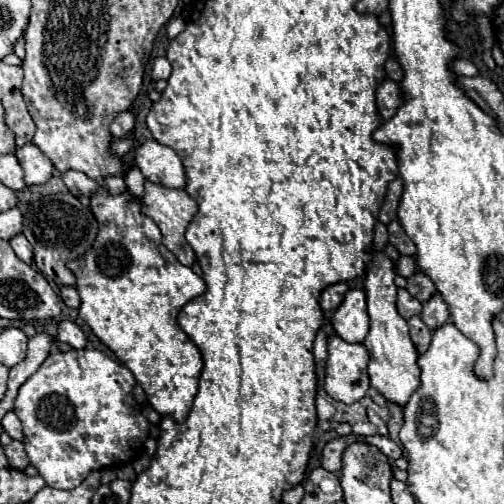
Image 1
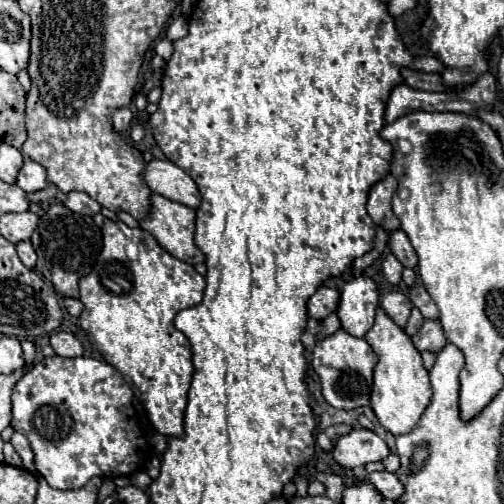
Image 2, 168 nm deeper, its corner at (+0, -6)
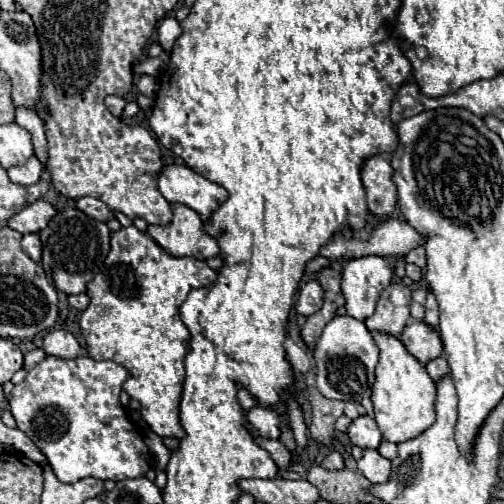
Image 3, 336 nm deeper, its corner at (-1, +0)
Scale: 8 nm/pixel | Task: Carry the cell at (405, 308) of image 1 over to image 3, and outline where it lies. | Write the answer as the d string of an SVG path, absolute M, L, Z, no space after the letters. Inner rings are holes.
M391 283L383 290L376 312L366 320L368 330L382 330L400 336L410 322L411 289L401 283Z

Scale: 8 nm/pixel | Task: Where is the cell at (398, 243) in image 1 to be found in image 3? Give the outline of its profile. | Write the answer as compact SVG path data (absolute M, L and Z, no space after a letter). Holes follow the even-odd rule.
M416 246L416 248L412 248L412 250L404 256L404 260L406 260L406 262L410 262L410 264L416 264L416 266L420 266L420 268L424 268L424 266L426 266L424 246Z

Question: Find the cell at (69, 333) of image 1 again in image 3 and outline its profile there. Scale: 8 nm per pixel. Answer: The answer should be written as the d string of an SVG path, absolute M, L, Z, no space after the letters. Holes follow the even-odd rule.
M50 330L44 336L46 354L60 356L60 358L76 358L80 354L80 344L68 330Z

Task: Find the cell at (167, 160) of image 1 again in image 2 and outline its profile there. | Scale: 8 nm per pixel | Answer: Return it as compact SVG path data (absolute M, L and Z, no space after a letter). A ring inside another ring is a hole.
M153 160L145 168L147 186L173 202L197 208L201 204L201 194L191 176L187 176L179 166L169 160Z

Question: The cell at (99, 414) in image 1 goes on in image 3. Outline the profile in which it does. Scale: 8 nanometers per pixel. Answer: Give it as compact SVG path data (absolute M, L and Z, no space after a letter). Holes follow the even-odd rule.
M46 356L32 370L28 370L22 384L14 386L12 396L8 398L8 408L16 418L18 428L42 450L60 482L72 484L86 476L118 482L130 476L144 476L150 470L150 450L120 404L122 384L128 380L128 376L130 372L126 368L110 360L98 362L90 356L78 356L72 360Z

